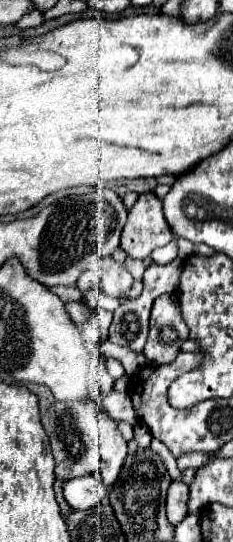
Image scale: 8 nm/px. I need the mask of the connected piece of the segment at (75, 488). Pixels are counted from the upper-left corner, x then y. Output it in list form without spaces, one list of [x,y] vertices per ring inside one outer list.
[[[83,475],[67,481],[63,495],[71,509],[93,509],[105,497],[105,485],[97,475]]]

